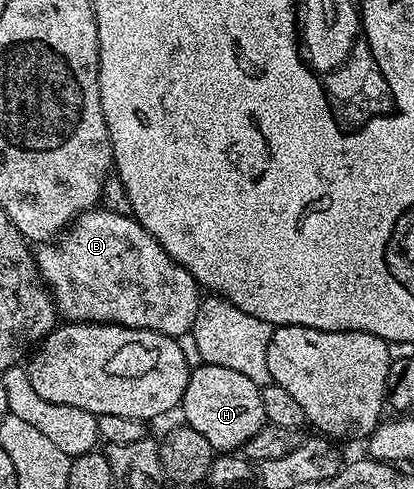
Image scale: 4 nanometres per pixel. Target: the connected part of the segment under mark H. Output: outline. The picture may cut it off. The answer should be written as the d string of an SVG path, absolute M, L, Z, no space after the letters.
M196 364L188 375L188 386L181 404L182 420L193 431L205 435L216 451L242 450L243 445L267 424L265 403L261 403L262 393L261 386L238 371Z

